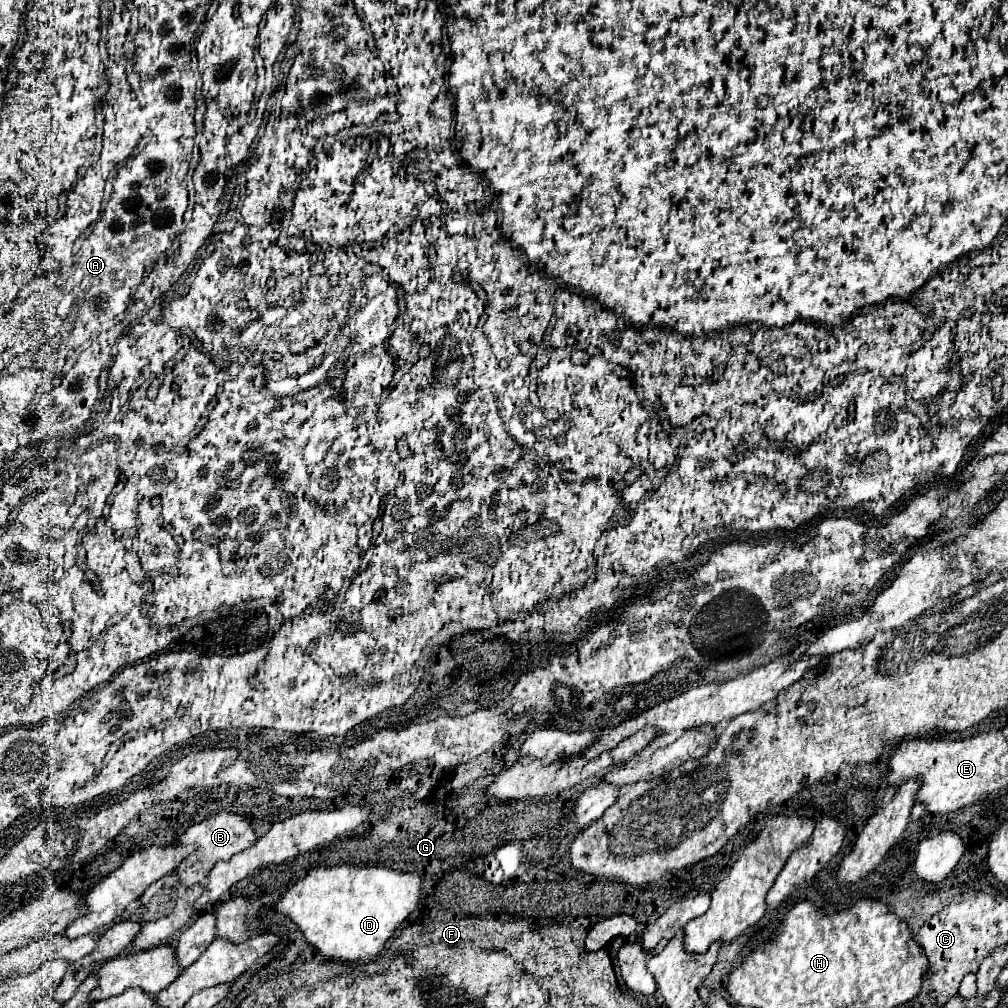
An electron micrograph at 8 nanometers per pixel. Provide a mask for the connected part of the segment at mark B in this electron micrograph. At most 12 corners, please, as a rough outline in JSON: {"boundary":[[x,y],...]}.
{"boundary":[[213,815],[189,827],[175,845],[195,845],[173,873],[203,883],[217,861],[251,847],[251,825]]}

